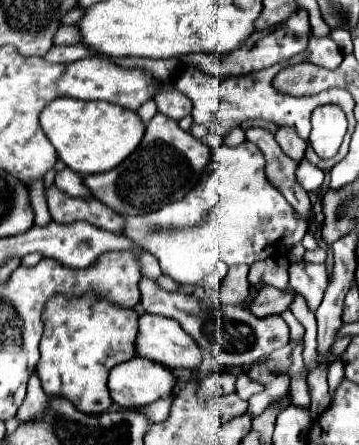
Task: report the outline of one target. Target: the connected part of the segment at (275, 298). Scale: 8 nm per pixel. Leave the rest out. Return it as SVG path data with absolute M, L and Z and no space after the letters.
M262 285L262 287L258 287L258 291L252 299L250 311L256 317L266 317L266 315L272 315L272 313L282 313L284 309L288 309L290 303L292 303L290 293L280 291L276 287L270 287L270 285Z

